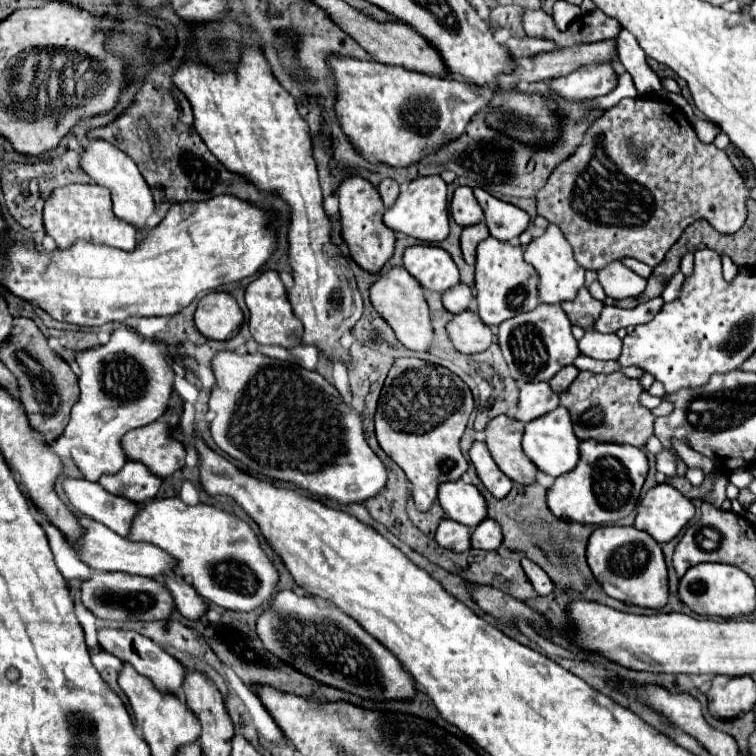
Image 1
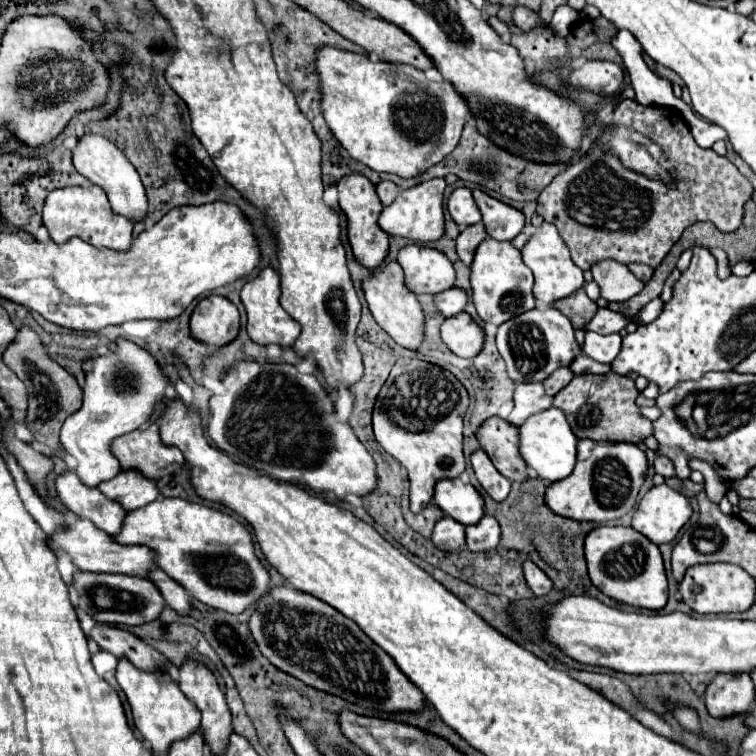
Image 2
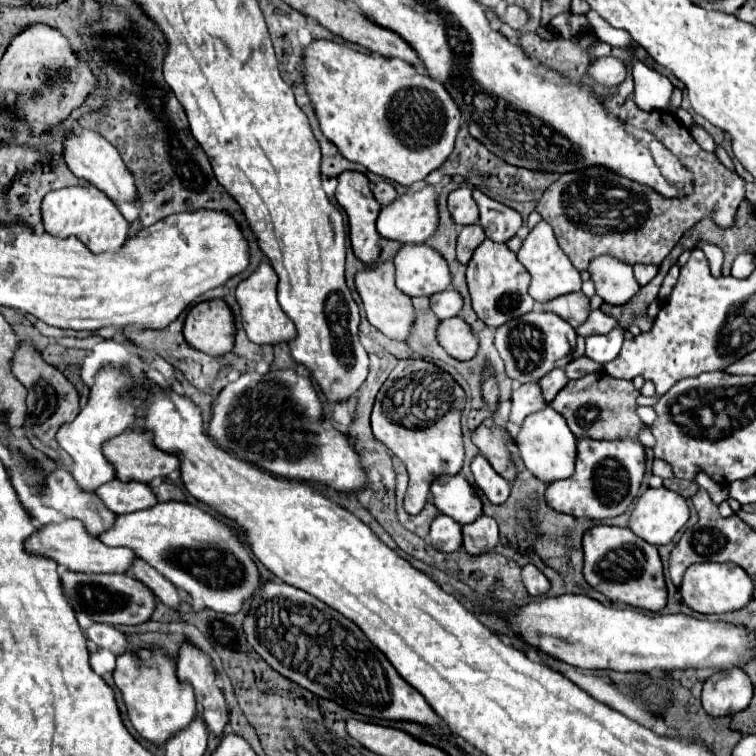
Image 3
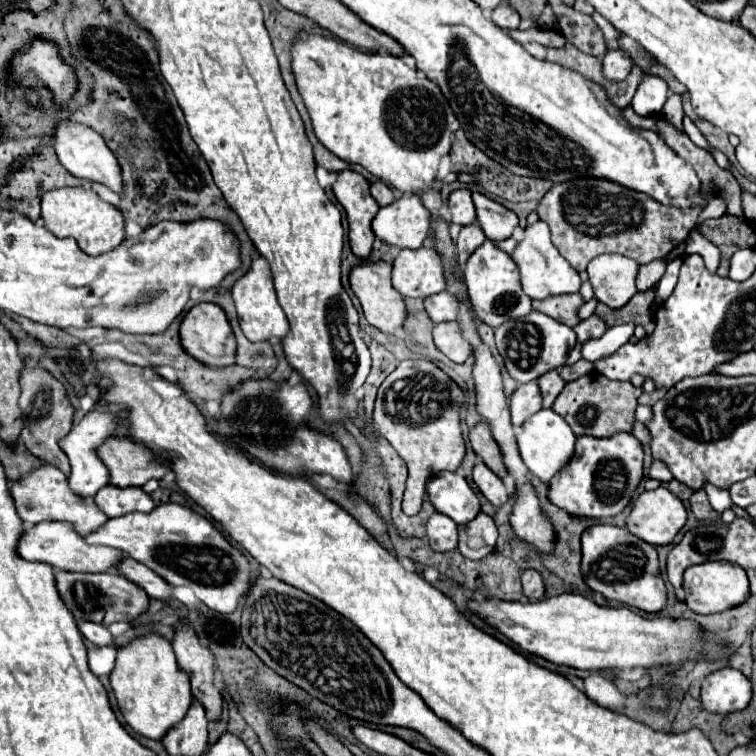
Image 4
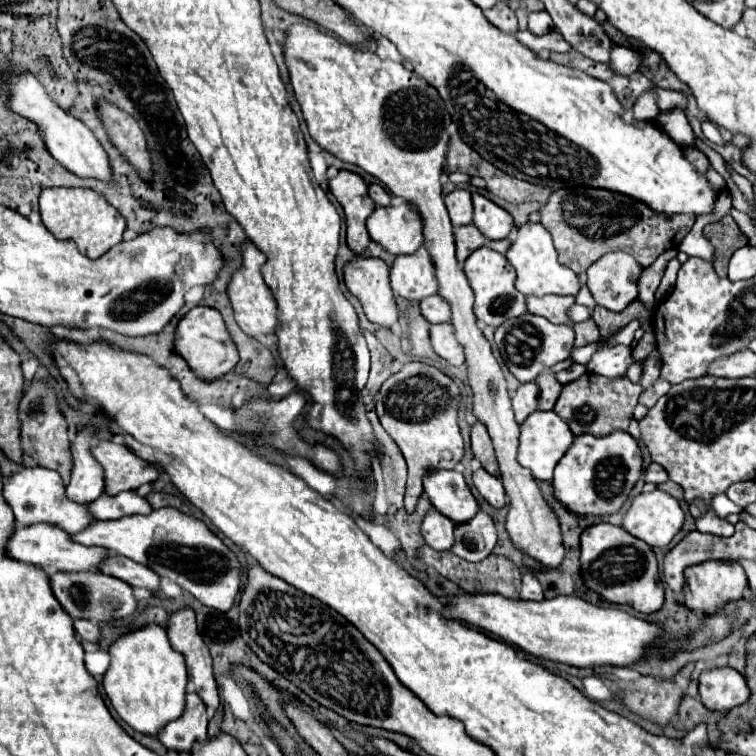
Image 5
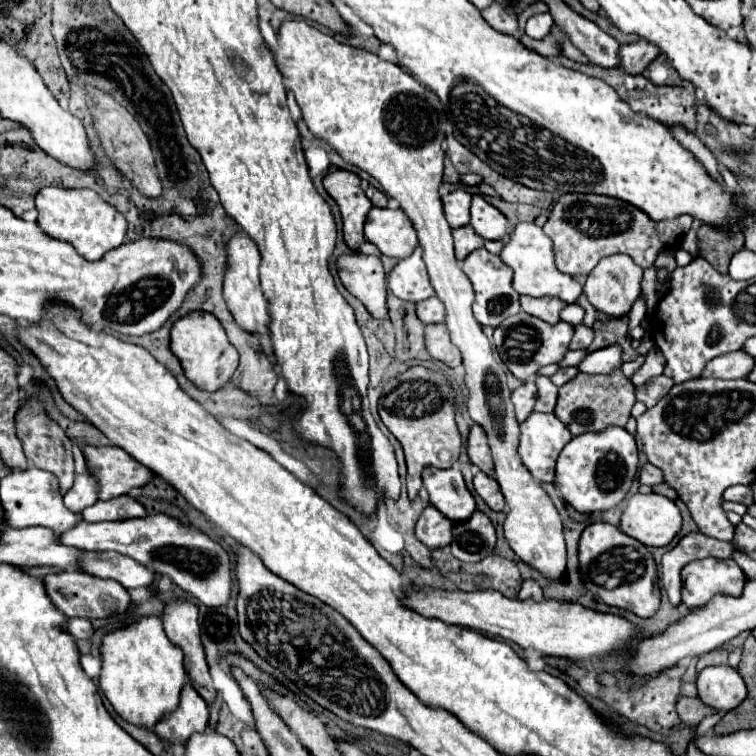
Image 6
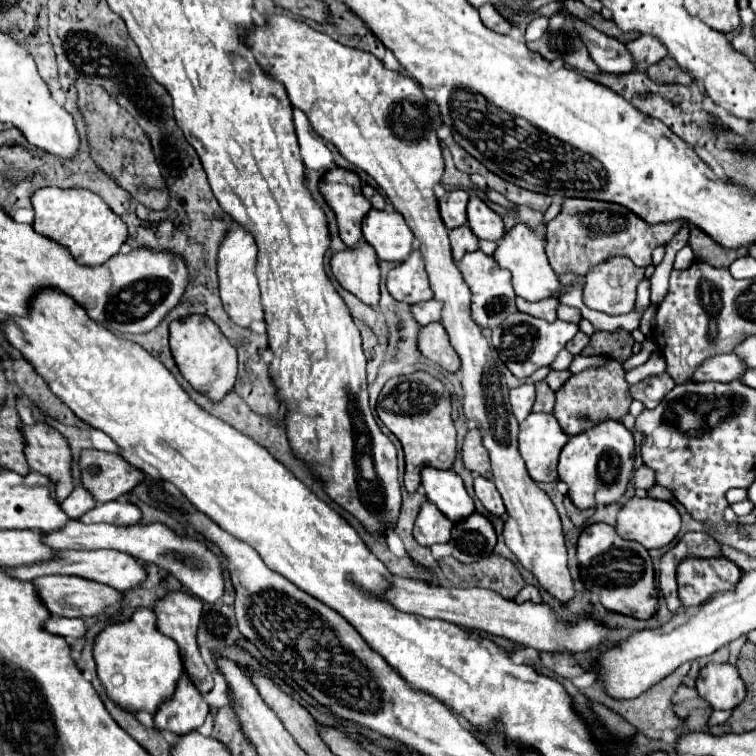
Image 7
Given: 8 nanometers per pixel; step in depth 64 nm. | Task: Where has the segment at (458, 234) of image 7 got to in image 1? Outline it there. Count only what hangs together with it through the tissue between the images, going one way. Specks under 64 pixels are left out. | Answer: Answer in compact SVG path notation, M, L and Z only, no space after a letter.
M484 222L468 226L468 228L462 230L460 246L462 246L462 254L464 254L466 264L470 264L470 266L476 264L476 246L478 246L478 242L482 242L488 236L490 236L490 232L488 232L488 228L486 228Z

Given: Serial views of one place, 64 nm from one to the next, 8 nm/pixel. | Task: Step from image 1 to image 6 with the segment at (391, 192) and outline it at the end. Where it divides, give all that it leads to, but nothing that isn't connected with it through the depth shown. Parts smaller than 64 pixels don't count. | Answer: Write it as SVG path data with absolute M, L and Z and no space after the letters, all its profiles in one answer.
M368 186L366 188L366 196L370 198L370 202L374 204L374 206L386 206L388 204L388 198L386 198L386 194L382 194L378 188L374 188L374 186Z

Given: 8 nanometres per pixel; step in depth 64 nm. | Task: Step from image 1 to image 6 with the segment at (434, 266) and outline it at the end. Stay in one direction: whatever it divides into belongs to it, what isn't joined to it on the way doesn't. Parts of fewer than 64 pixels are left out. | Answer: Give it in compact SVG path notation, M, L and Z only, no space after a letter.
M420 246L412 256L398 260L398 264L392 268L388 274L388 290L408 302L420 302L434 296Z

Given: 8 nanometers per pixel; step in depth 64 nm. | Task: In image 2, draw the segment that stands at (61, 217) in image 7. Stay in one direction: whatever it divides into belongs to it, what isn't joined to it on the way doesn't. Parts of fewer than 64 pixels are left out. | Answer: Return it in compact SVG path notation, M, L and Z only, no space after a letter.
M66 186L48 194L44 204L44 226L56 244L64 244L72 236L78 236L92 246L106 246L112 250L128 250L132 246L134 224L112 212L108 196L100 186Z

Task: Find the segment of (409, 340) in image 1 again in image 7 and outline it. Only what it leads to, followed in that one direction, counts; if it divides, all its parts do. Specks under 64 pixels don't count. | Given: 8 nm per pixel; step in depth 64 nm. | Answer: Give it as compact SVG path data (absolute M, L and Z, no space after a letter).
M364 244L336 252L330 266L344 290L372 308L380 306L380 264L372 246Z

